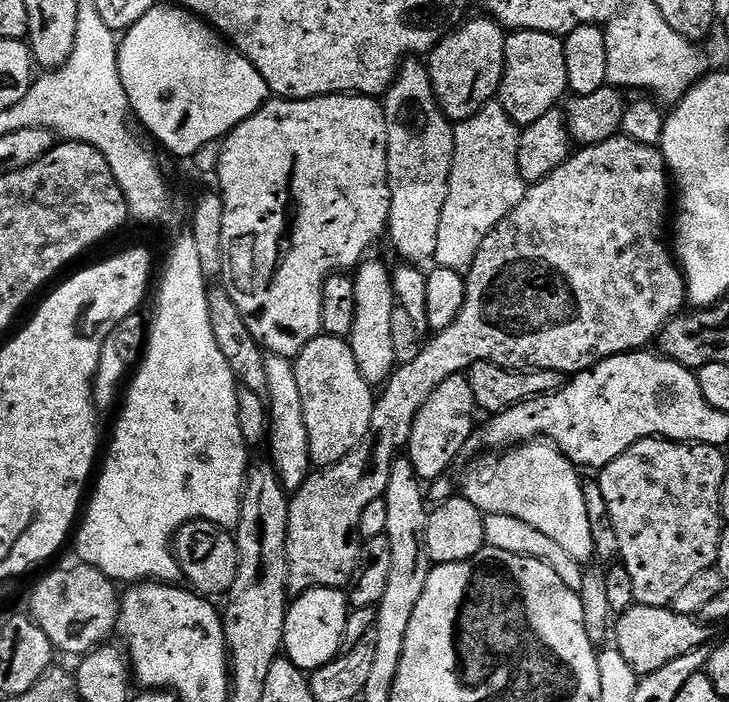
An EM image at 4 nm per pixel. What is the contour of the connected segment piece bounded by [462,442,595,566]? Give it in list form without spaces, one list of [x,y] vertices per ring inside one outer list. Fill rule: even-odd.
[[[529,442],[515,448],[509,448],[497,460],[484,464],[476,473],[468,472],[464,476],[462,496],[469,500],[478,511],[493,516],[494,514],[510,514],[510,518],[518,518],[518,522],[526,522],[526,526],[534,526],[538,534],[546,534],[570,558],[574,558],[582,566],[587,565],[595,557],[595,548],[590,523],[586,514],[586,500],[583,498],[581,473],[575,464],[563,456],[560,449],[551,442]]]

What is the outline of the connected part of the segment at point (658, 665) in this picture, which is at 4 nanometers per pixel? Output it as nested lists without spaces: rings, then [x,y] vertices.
[[[633,604],[625,612],[619,613],[614,620],[614,648],[622,654],[636,674],[643,678],[654,674],[654,670],[662,670],[674,658],[682,658],[682,654],[690,654],[694,650],[705,647],[709,629],[694,616],[678,614],[672,607],[659,608],[645,604]]]

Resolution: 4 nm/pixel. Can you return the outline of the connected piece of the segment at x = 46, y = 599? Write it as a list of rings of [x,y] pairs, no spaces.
[[[75,567],[60,568],[37,582],[32,592],[30,615],[46,638],[50,638],[57,653],[65,652],[68,656],[83,658],[101,647],[108,635],[111,637],[115,633],[122,592],[116,589],[119,588],[117,581],[111,580],[97,568]]]

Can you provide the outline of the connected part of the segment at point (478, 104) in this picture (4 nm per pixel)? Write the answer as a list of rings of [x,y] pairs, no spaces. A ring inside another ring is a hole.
[[[491,18],[468,20],[432,49],[426,60],[432,93],[449,121],[459,122],[478,114],[482,106],[497,99],[504,80],[504,41],[506,32]],[[429,59],[429,60],[428,60]]]

